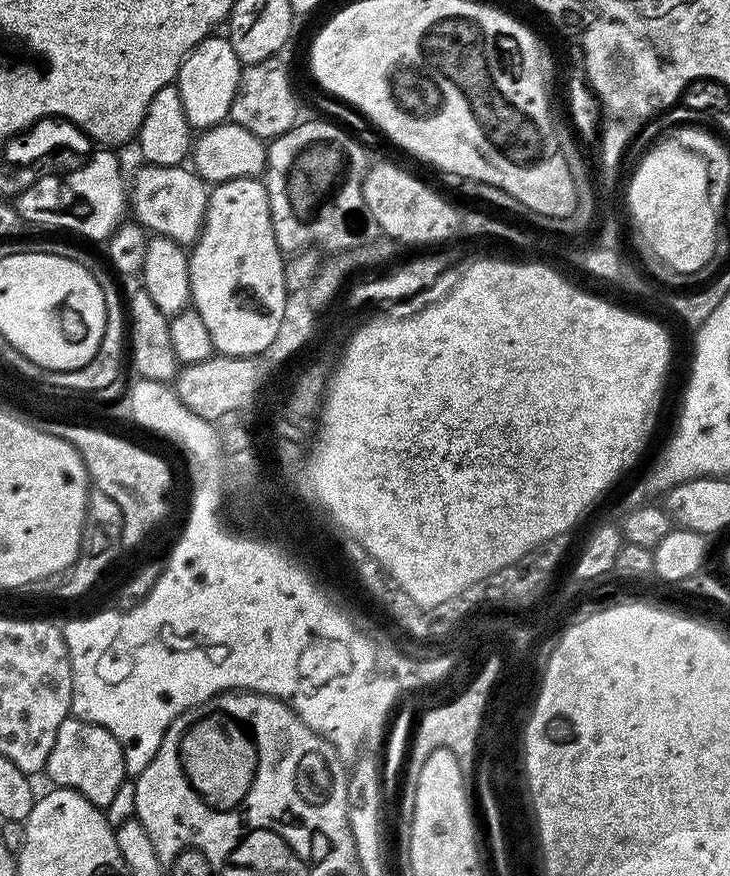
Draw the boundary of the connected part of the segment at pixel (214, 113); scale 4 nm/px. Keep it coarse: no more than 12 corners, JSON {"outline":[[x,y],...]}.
{"outline":[[209,36],[174,85],[193,129],[229,119],[241,69],[234,46]]}

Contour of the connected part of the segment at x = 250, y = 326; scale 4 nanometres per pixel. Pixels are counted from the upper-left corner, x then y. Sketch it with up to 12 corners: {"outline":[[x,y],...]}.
{"outline":[[267,185],[209,191],[190,302],[224,356],[278,341],[287,296]]}

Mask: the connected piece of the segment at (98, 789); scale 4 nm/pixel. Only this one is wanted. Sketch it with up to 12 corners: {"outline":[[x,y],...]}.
{"outline":[[69,715],[46,776],[108,810],[126,781],[110,730]]}

